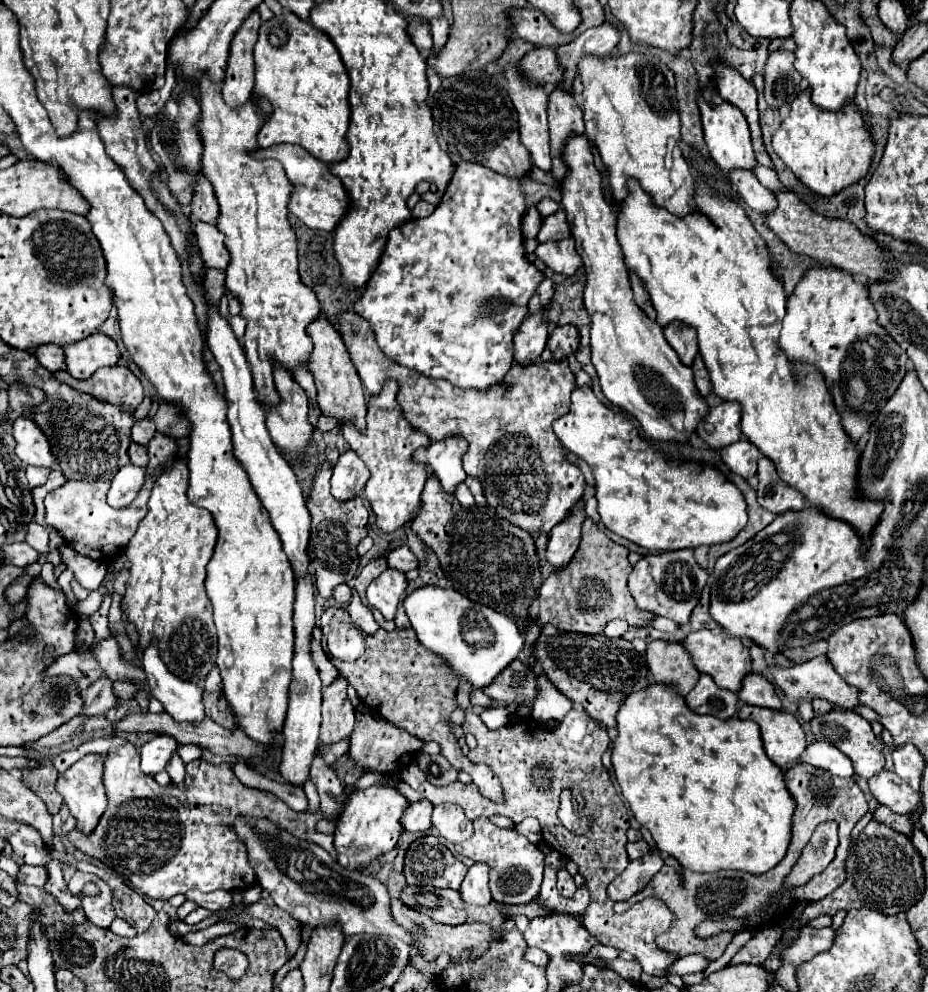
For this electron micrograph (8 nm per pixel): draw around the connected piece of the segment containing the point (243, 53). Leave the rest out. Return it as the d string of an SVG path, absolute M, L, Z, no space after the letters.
M254 9L250 17L240 25L232 43L230 43L230 57L226 67L226 83L222 95L230 107L244 105L250 99L254 87L254 45L258 39L260 29L260 13Z

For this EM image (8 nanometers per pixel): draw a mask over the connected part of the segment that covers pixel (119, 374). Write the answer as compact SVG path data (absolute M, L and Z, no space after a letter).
M120 365L102 367L86 381L78 381L78 379L70 377L70 373L66 373L66 371L58 371L56 379L78 391L84 391L96 399L104 399L112 405L138 407L144 399L138 377L128 367L120 367Z

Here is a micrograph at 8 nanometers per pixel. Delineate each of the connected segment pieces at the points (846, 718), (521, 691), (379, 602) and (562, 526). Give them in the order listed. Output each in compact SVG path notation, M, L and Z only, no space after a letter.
M834 709L828 715L814 717L810 721L810 731L814 733L816 739L822 739L822 741L838 747L846 757L850 757L854 771L860 777L870 779L884 769L884 743L880 737L876 737L872 733L870 723L864 717L860 717L858 713L842 713L840 709Z
M520 659L512 661L490 685L482 687L482 693L488 695L494 701L506 701L510 705L518 703L534 703L534 697L538 693L536 679L540 675L540 669L530 669Z
M386 569L368 585L368 591L366 591L368 603L376 607L388 621L392 621L406 585L408 581L400 571Z
M582 499L570 509L566 521L554 525L554 529L550 531L546 559L554 569L566 567L568 561L574 557L580 545L580 531L582 531L584 519L586 519L586 513L584 513L584 499Z

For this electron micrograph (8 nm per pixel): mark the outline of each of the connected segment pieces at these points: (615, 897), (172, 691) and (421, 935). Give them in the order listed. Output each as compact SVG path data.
M648 853L636 861L630 861L628 867L608 885L608 895L612 901L626 901L638 891L642 891L652 877L662 869L664 861L658 853Z
M152 641L142 651L142 667L148 675L148 691L154 699L158 699L166 713L170 713L176 721L202 721L202 691L198 685L184 681L168 671L164 661L158 657L156 641Z
M392 899L392 913L394 913L394 919L398 921L398 925L402 925L406 931L410 931L412 937L414 937L414 941L418 941L424 947L424 955L422 957L426 961L434 961L442 951L450 953L450 957L452 957L454 963L458 963L464 953L468 953L470 961L474 961L478 957L482 957L482 953L486 953L490 949L490 943L496 941L496 939L500 939L504 931L514 929L514 921L512 919L508 919L506 923L502 923L500 929L494 929L492 925L486 925L486 923L462 923L462 925L454 925L454 927L442 925L442 923L436 923L430 917L414 911L414 909L404 907L398 899Z

